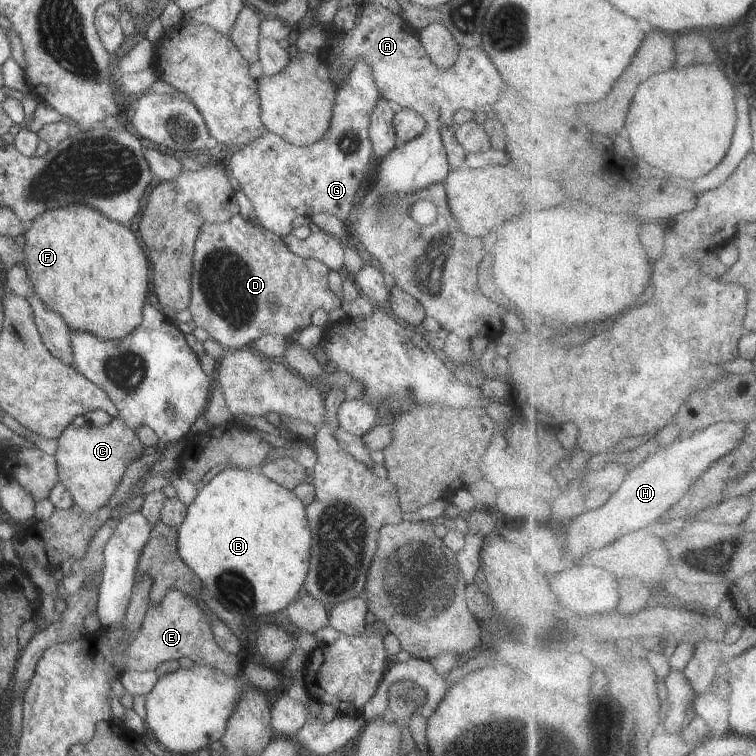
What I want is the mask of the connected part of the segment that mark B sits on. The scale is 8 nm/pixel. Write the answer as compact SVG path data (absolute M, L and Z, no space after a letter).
M240 467L216 470L209 475L187 508L184 522L177 528L180 558L193 570L203 587L241 619L284 612L298 597L308 576L311 542L306 507L293 491L266 477L264 471Z

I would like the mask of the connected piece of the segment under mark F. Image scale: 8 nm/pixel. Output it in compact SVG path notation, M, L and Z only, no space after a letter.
M73 204L70 206L61 206L53 209L48 209L44 214L37 216L31 227L25 232L25 245L23 247L22 261L27 270L27 282L35 291L36 296L44 303L44 306L51 311L56 311L66 321L68 328L71 331L82 331L96 335L99 339L105 341L113 341L123 339L128 336L140 323L143 321L143 308L146 304L146 294L152 289L151 277L148 276L148 258L147 254L142 250L138 243L138 238L130 227L122 223L116 224L108 218L104 218L102 214L98 214L96 210L86 205Z

